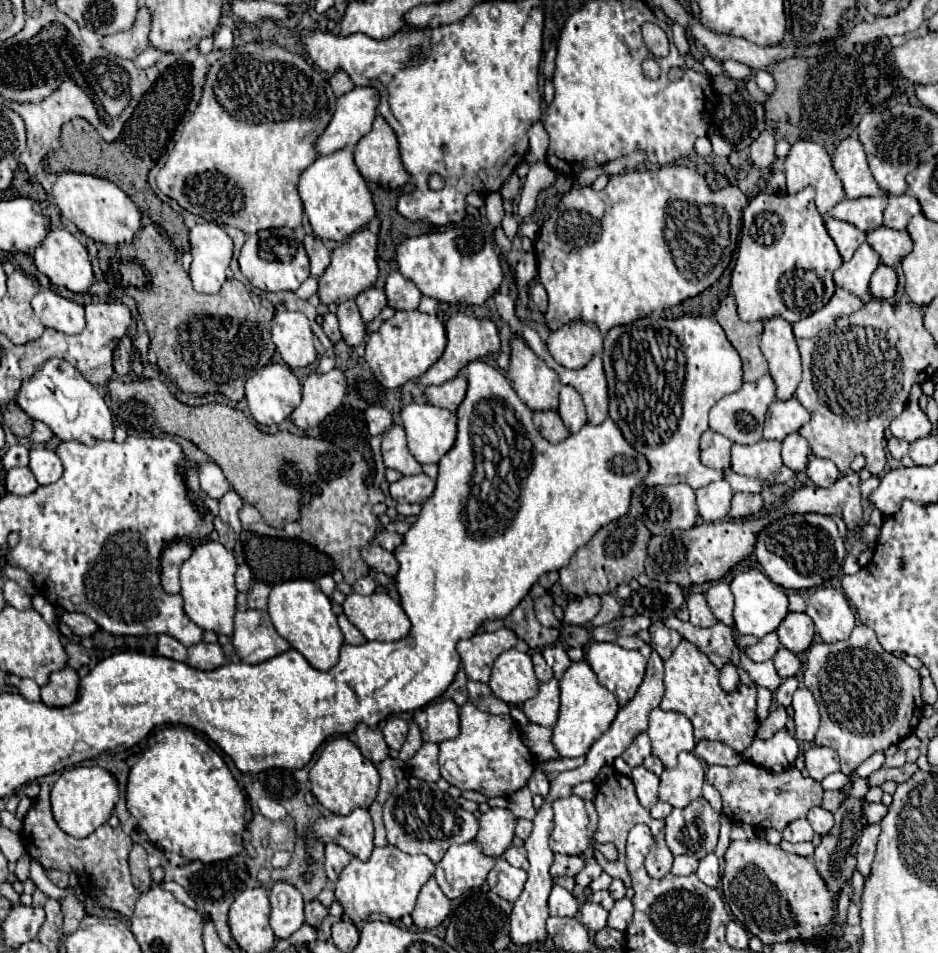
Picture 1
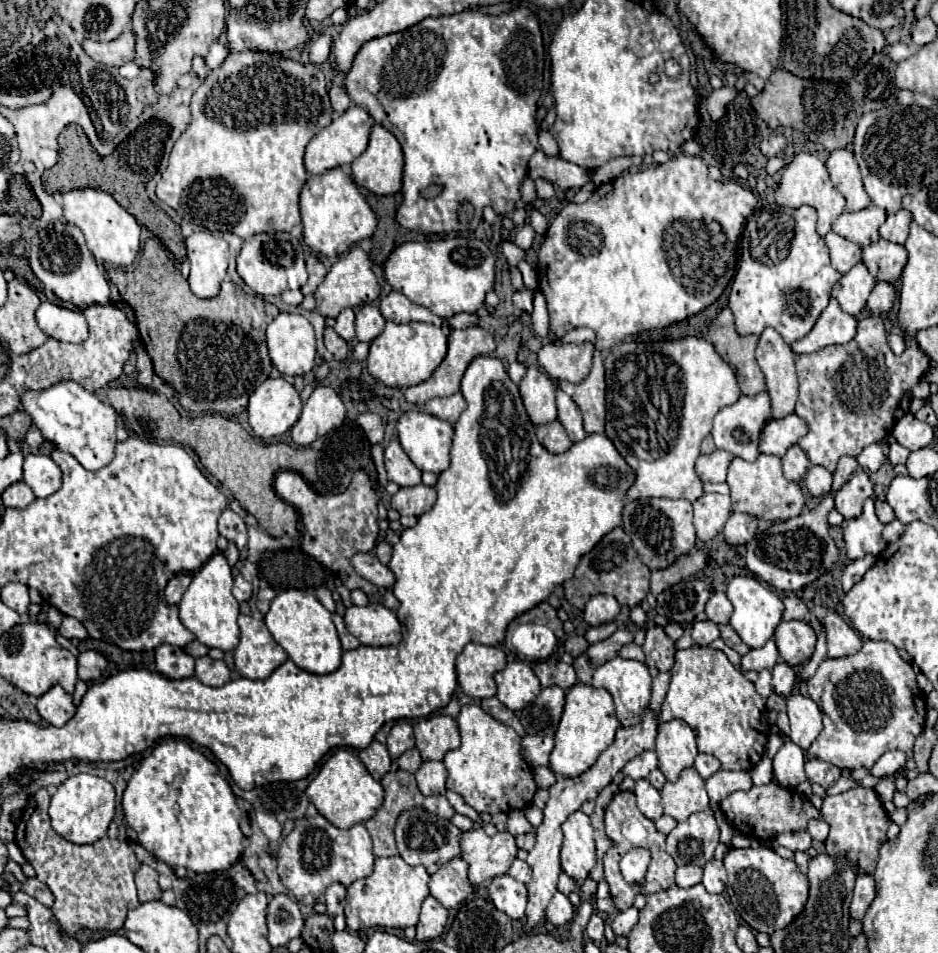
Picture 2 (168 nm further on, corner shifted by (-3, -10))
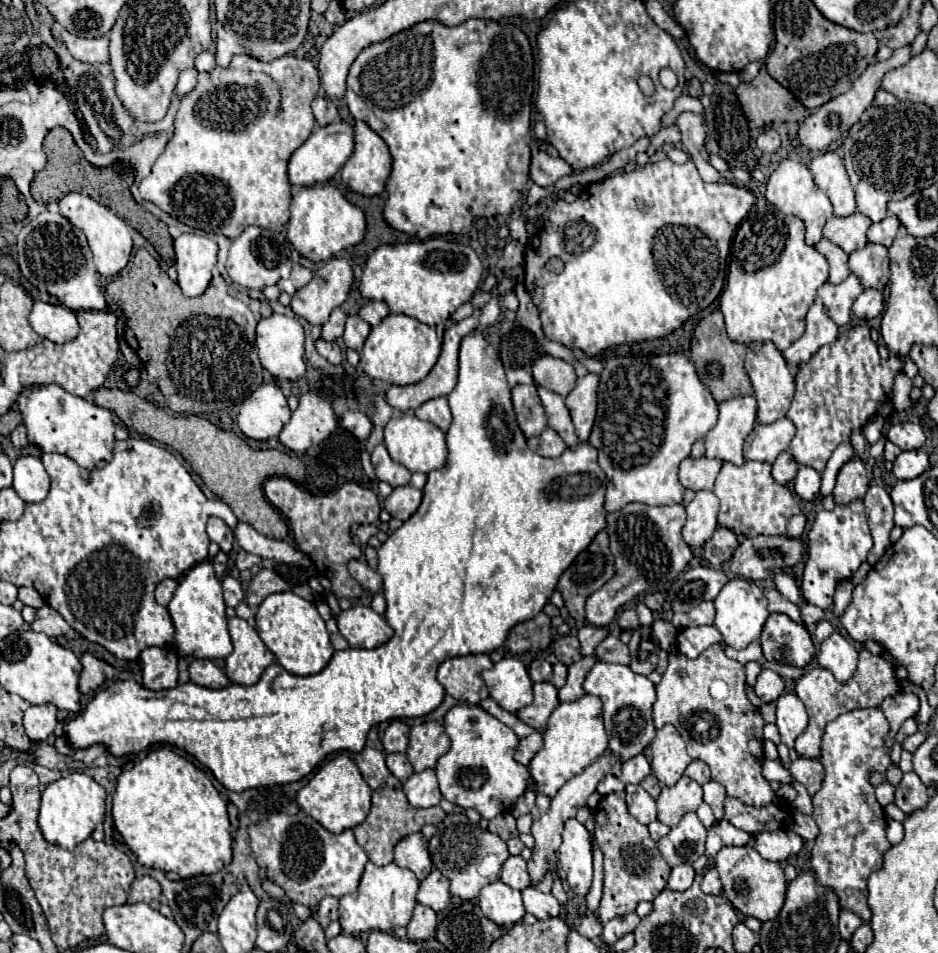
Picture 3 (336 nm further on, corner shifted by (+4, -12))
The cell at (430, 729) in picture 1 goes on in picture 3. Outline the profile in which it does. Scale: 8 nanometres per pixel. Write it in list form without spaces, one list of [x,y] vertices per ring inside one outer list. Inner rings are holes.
[[[427,721],[415,725],[409,735],[407,759],[413,765],[413,771],[433,769],[437,759],[449,751],[449,737],[445,735],[443,727],[435,721]]]

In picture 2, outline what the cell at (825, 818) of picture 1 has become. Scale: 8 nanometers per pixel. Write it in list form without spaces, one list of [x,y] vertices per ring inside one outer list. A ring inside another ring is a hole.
[[[812,819],[812,821],[808,823],[808,829],[806,829],[806,831],[812,835],[814,841],[824,841],[824,839],[828,837],[830,827],[828,827],[828,823],[822,821],[822,819]]]

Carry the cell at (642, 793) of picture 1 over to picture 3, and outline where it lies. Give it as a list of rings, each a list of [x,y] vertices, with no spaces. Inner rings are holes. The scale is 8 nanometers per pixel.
[[[627,785],[627,809],[629,813],[643,825],[649,825],[651,821],[657,819],[657,809],[655,809],[655,799],[641,787],[641,785]]]

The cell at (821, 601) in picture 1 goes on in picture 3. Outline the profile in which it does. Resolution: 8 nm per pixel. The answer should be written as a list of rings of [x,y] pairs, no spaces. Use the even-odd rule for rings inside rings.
[[[833,633],[821,643],[817,661],[823,669],[829,669],[839,683],[847,683],[857,669],[857,649],[841,633]]]

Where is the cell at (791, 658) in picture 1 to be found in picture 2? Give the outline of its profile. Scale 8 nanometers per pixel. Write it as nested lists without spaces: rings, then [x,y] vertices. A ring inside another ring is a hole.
[[[778,661],[776,667],[772,669],[774,693],[778,693],[782,697],[788,697],[792,687],[794,687],[794,681],[796,681],[796,673],[792,671],[792,667],[786,661]]]

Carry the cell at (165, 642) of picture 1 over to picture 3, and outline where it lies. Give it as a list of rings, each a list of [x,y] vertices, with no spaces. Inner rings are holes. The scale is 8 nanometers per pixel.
[[[147,647],[139,655],[143,669],[143,687],[151,691],[173,689],[177,685],[177,651],[175,647]]]

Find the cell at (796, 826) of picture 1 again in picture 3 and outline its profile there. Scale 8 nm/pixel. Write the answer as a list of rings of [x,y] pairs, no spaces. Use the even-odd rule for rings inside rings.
[[[781,827],[777,831],[761,831],[761,833],[753,835],[751,845],[761,853],[763,859],[781,863],[801,851],[803,839],[797,833],[793,833],[791,829]]]

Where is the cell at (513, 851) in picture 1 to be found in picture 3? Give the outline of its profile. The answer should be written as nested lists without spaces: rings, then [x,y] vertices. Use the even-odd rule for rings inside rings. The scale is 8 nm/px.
[[[509,857],[501,867],[501,881],[511,889],[523,891],[531,885],[531,877],[527,871],[527,861],[523,857]]]

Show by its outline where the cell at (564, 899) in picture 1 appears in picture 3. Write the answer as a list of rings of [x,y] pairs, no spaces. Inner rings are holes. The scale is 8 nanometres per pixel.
[[[527,887],[527,889],[521,891],[521,895],[523,895],[525,911],[535,915],[537,919],[555,917],[555,915],[561,913],[561,905],[551,893],[541,893],[535,887]]]

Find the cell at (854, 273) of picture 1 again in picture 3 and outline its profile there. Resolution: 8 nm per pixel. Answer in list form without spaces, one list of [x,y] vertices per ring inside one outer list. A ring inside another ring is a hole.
[[[851,273],[843,283],[831,285],[823,283],[817,289],[817,301],[823,305],[825,313],[837,323],[837,325],[847,325],[851,321],[851,305],[855,297],[863,291],[863,285],[859,279]]]

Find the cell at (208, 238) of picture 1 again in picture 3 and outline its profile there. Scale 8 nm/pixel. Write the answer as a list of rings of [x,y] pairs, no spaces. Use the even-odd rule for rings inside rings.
[[[185,225],[187,229],[183,235],[175,239],[175,267],[177,267],[177,283],[183,291],[185,297],[197,297],[201,295],[209,281],[211,281],[211,271],[217,263],[217,243],[209,237],[195,235],[201,230],[196,230]]]

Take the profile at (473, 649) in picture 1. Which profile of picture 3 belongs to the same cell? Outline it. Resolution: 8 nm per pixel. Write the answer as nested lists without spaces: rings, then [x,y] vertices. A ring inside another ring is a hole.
[[[489,655],[453,657],[439,665],[437,681],[443,685],[447,695],[455,697],[457,701],[477,705],[479,701],[489,697],[489,689],[481,679],[481,671],[491,667],[493,663]]]

